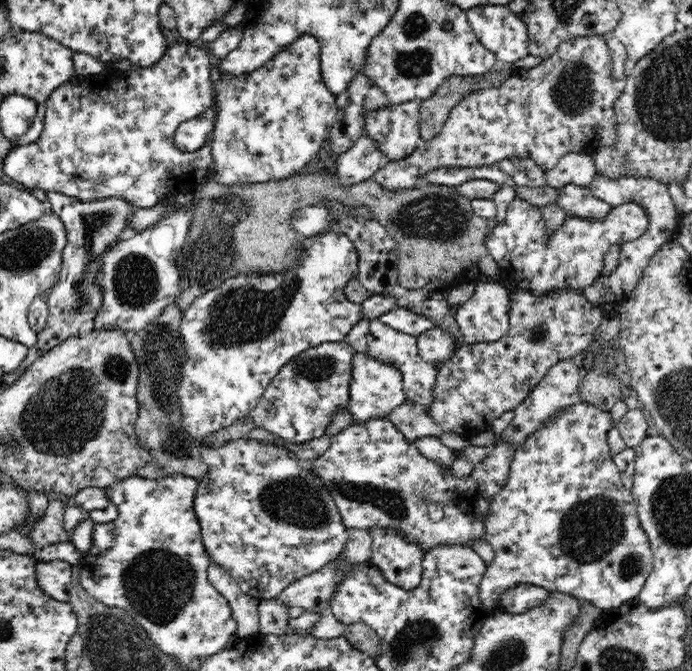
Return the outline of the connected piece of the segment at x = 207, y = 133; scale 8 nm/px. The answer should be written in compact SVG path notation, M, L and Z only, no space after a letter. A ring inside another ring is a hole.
M210 105L200 116L185 120L176 128L174 143L183 153L200 150L204 144L211 144L216 122L216 105Z

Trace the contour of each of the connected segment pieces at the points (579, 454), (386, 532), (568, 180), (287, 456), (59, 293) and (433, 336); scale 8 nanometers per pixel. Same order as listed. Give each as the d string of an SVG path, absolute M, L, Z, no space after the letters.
M575 407L559 410L554 413L536 432L533 432L524 444L514 453L510 463L510 472L506 484L490 499L489 513L483 518L486 542L494 549L495 557L479 584L479 599L486 608L498 609L499 596L517 584L530 584L545 588L547 591L558 591L574 595L580 600L589 601L604 610L618 608L621 604L636 600L653 567L653 554L648 536L640 524L637 504L631 489L623 485L620 471L612 460L608 447L608 430L615 426L609 411L591 407Z
M369 527L372 535L371 561L388 581L404 589L416 588L422 580L424 550L408 541L398 530Z
M570 151L562 156L554 168L545 172L545 179L548 185L557 189L566 184L589 187L596 174L596 163L591 152Z
M253 438L230 440L218 448L202 445L200 452L202 460L208 465L208 472L202 478L197 479L198 488L196 488L196 496L194 496L194 512L200 523L203 544L210 555L211 561L218 564L220 568L227 570L228 574L238 582L240 590L244 594L259 600L274 599L290 583L320 571L326 564L336 560L343 552L344 545L349 536L348 528L343 523L341 514L331 494L325 489L319 476L313 472L311 461L300 460L294 456L293 452L285 448L278 448L273 444L264 444L261 440L254 440Z
M46 191L46 195L51 204L50 209L60 217L66 227L66 246L62 250L63 262L58 283L46 295L46 304L49 308L46 326L40 334L37 334L36 344L28 347L26 362L22 362L22 368L28 368L37 358L44 356L63 340L78 335L82 324L92 321L98 314L104 294L97 277L103 270L104 252L116 242L120 242L120 234L130 228L128 218L135 209L130 201L124 201L120 197L82 202L76 197L58 192Z
M436 325L416 336L418 353L435 367L448 362L454 356L455 350L463 343L461 339L454 339L450 332Z

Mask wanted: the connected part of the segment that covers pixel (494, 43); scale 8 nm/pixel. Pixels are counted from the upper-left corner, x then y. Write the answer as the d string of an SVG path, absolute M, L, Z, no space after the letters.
M482 5L466 9L465 13L479 43L494 53L495 58L507 62L507 64L512 64L528 55L527 26L508 6Z

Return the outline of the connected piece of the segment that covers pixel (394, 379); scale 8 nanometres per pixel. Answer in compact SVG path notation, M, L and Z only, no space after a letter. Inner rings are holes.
M358 351L352 355L351 363L352 380L349 386L349 401L346 405L354 420L367 421L374 417L388 418L394 408L406 402L407 397L402 386L402 372L398 371L398 367L380 363L376 357Z

